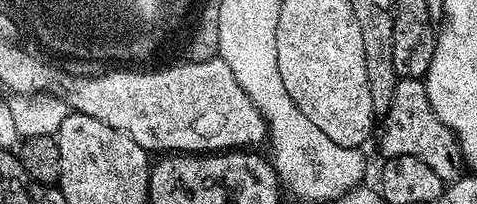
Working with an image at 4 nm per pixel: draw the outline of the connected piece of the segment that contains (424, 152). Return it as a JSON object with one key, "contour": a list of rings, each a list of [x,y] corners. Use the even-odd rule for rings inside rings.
{"contour":[[[401,78],[394,90],[392,96],[392,104],[388,108],[388,112],[381,119],[380,133],[377,135],[378,146],[383,150],[386,158],[395,158],[396,156],[416,156],[416,160],[424,160],[424,164],[428,164],[428,168],[432,168],[432,172],[436,172],[436,176],[442,178],[443,183],[449,184],[459,177],[460,171],[460,151],[458,148],[458,140],[453,132],[442,123],[440,116],[436,116],[436,112],[432,108],[432,104],[428,100],[428,92],[426,83],[419,78]]]}

